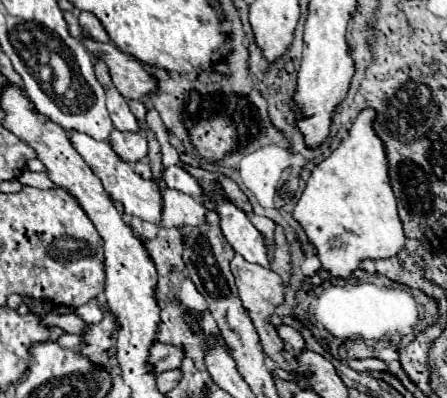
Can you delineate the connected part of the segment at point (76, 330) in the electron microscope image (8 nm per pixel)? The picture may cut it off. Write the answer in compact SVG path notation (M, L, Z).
M71 312L66 315L46 314L42 322L48 327L60 327L70 334L82 334L88 331L86 323L77 314Z

